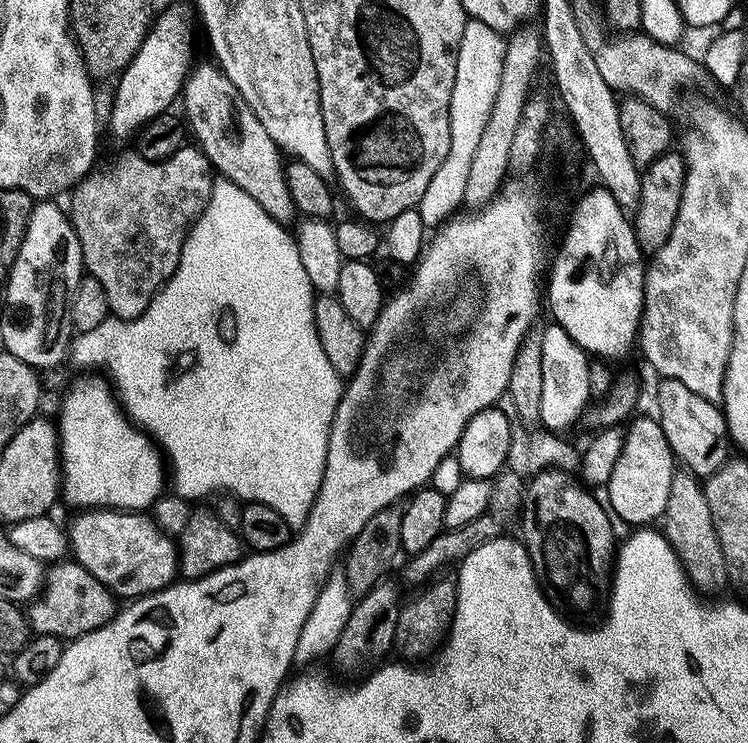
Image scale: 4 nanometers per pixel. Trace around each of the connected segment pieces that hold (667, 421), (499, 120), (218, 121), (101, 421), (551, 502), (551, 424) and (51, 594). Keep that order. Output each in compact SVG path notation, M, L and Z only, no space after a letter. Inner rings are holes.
M677 380L659 381L656 388L656 412L662 434L670 442L670 450L677 461L697 478L713 476L719 468L730 459L730 437L728 423L724 420L723 411L713 401L694 394L687 386Z
M529 26L521 27L507 37L504 45L504 61L502 62L502 78L498 82L498 94L494 98L494 106L486 122L486 130L482 130L482 139L474 153L474 162L470 162L470 175L466 177L466 194L464 204L469 209L483 208L506 182L504 175L509 175L510 145L514 138L514 130L518 126L518 118L522 118L522 106L529 93L532 74L536 70L536 62L542 58L542 36Z
M212 62L199 64L189 71L182 89L183 115L191 135L196 135L195 143L223 179L246 190L270 218L291 225L291 220L297 219L298 209L284 176L285 157L224 71Z
M107 379L80 380L65 394L64 401L60 404L58 431L63 503L73 504L76 510L148 510L165 491L166 460L161 449L153 443L149 433L138 430L128 419ZM79 468L88 472L88 480L72 473Z
M544 468L527 481L524 490L524 506L519 513L522 543L528 552L532 569L545 598L553 608L588 608L591 604L603 605L609 599L614 575L614 561L618 551L618 539L612 529L613 517L603 503L591 496L573 475L562 469Z
M549 323L549 328L542 331L542 402L540 424L548 430L561 430L568 428L576 419L581 419L585 410L589 407L590 397L584 392L584 375L588 373L589 353L570 338L570 334L561 324Z
M56 562L47 569L43 591L26 608L26 619L33 633L42 636L59 636L71 642L77 636L98 630L113 620L118 611L117 597L102 586L81 564Z

